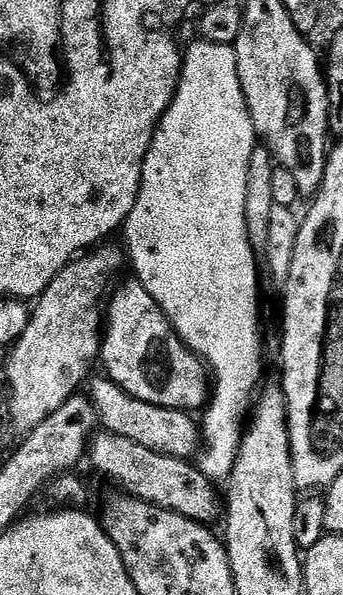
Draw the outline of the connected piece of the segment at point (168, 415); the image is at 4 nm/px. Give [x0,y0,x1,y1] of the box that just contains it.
[87,378,203,460]

